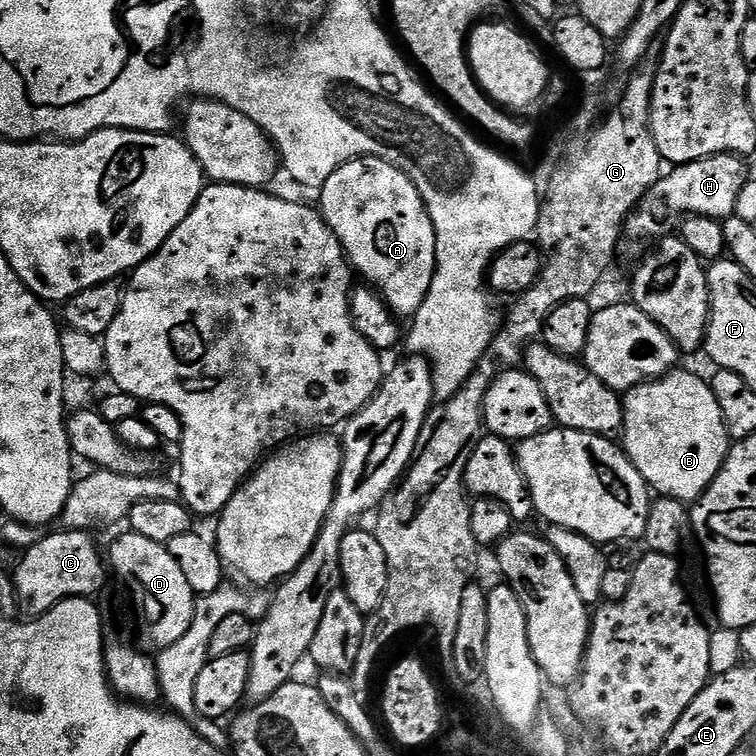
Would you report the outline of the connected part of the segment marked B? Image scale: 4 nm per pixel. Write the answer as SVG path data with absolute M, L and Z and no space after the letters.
M673 370L623 393L622 447L653 493L695 502L724 464L730 437L707 379Z

